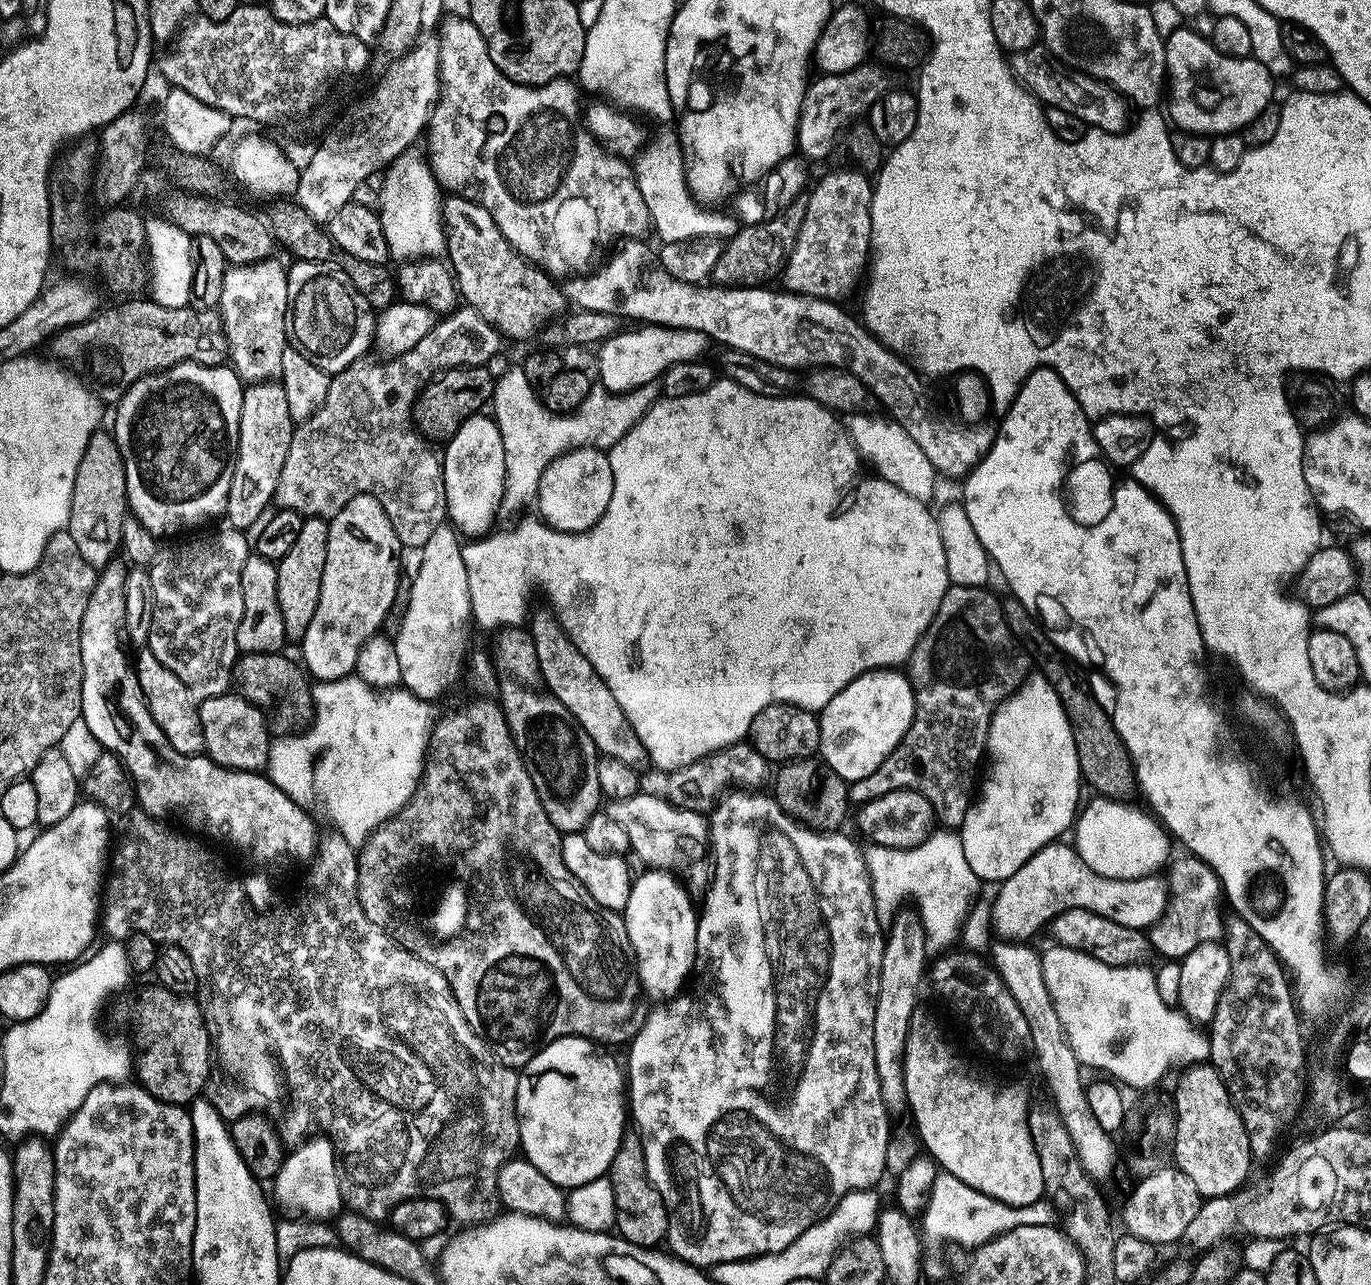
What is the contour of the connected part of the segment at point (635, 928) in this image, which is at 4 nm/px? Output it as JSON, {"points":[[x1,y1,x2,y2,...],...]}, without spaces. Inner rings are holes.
{"points":[[644,870,632,881,630,902,626,902,622,915,630,946,634,946,641,989,647,995,649,992,653,1001,663,1002,677,995,692,975,698,908,691,899,688,888,671,871]]}

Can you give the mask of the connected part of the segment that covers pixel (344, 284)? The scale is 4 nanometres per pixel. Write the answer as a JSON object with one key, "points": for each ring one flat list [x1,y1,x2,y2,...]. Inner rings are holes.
{"points":[[296,260,293,268,287,269,288,274,288,309,286,310,286,330,288,331,288,342,293,348,297,348,318,370,335,374,346,370,356,360,363,360,369,355,368,347,373,347,376,339,377,313,358,294,355,286,348,281,343,271,335,272,328,262,318,260]]}

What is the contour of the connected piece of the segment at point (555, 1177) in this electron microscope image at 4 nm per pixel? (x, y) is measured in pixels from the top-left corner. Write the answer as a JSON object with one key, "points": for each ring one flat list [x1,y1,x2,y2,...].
{"points":[[563,1036,536,1052,534,1058,530,1058,530,1062,519,1069,518,1072,516,1117,520,1123,519,1151,522,1153,523,1159,530,1161,534,1166,538,1166,538,1170,542,1170,542,1174,546,1174,546,1178,550,1178,550,1182,554,1182,558,1187,565,1190,586,1186,586,1182,594,1182,594,1178,607,1173,610,1162,614,1162,614,1154,618,1154,618,1146,622,1142,626,1125,630,1120,630,1105,626,1099,626,1072,621,1061,619,1064,608,1052,611,1051,605,1050,601,1045,581,1036]]}

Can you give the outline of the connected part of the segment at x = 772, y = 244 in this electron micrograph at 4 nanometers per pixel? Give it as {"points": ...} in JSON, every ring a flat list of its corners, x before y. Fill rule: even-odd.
{"points":[[801,194,793,198,781,212,777,212,769,220,758,225,743,225,727,237,726,243,718,254,718,262,714,262,711,279,723,286,756,286,768,282,772,275,783,269,788,255,792,252,794,242,798,238,798,230,802,230,802,218,806,218,807,195]]}

